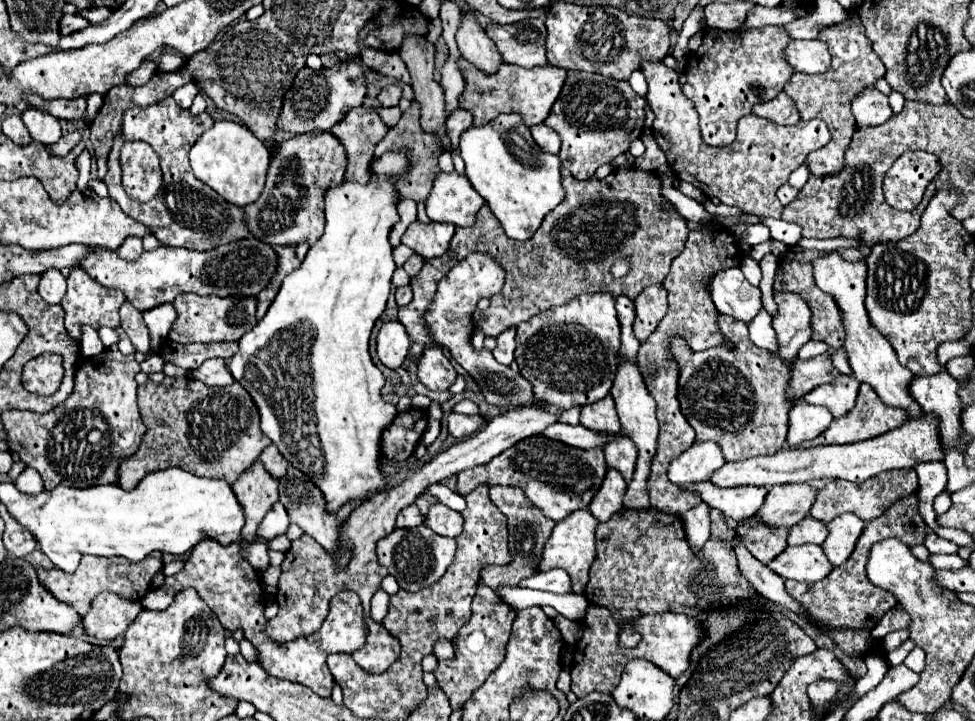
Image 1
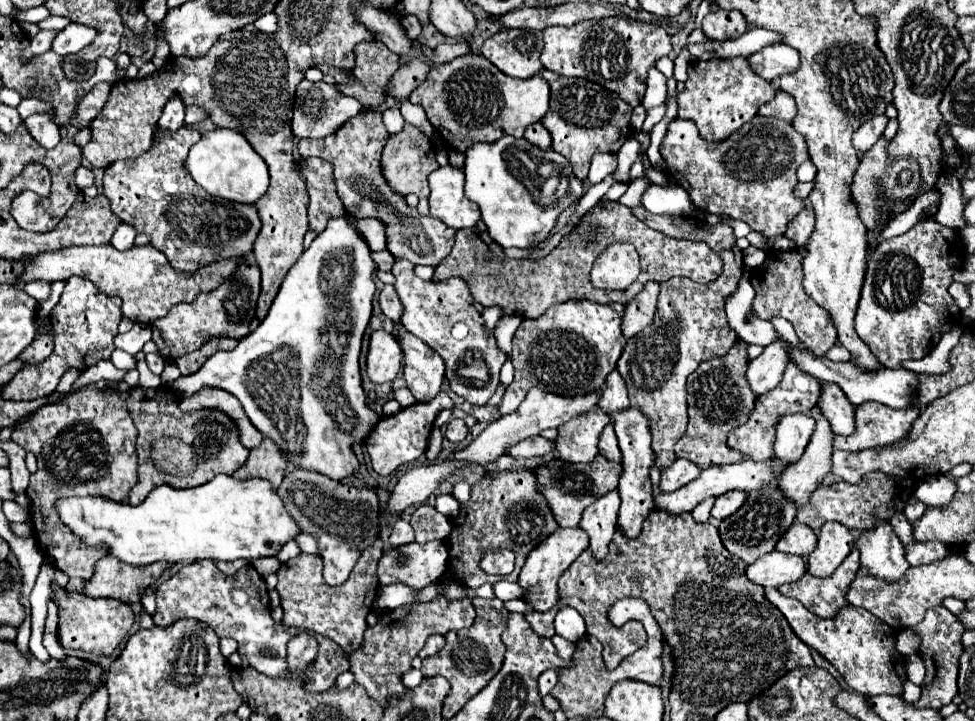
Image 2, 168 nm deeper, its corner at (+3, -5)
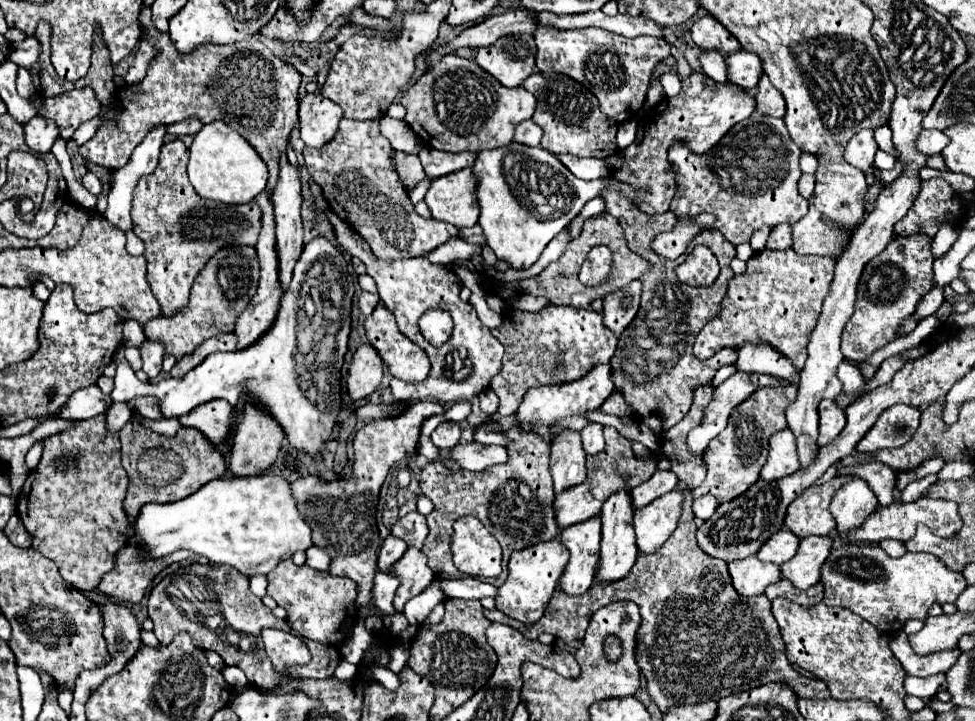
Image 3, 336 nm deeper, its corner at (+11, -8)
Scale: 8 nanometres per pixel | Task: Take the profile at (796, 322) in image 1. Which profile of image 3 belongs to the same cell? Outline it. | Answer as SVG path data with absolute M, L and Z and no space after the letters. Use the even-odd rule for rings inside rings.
M733 373L727 381L723 381L715 389L713 401L707 405L701 423L689 431L689 451L693 455L703 455L707 443L725 429L733 407L745 401L745 397L749 397L755 389L757 387L749 383L749 373Z

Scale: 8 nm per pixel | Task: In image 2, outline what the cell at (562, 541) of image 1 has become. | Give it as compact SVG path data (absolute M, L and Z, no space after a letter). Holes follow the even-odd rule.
M577 526L577 528L557 528L545 542L541 542L529 556L527 562L519 574L519 584L523 588L529 588L529 594L525 600L537 610L537 612L547 612L559 602L559 578L561 574L577 560L577 556L589 546L589 536Z

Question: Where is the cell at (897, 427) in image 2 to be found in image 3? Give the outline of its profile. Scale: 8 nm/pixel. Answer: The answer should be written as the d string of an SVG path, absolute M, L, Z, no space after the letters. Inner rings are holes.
M893 405L893 409L885 411L877 423L869 429L869 433L857 443L857 451L859 453L875 453L879 449L891 449L891 447L901 447L905 445L913 433L919 427L919 419L921 419L921 409L913 409L911 405Z

